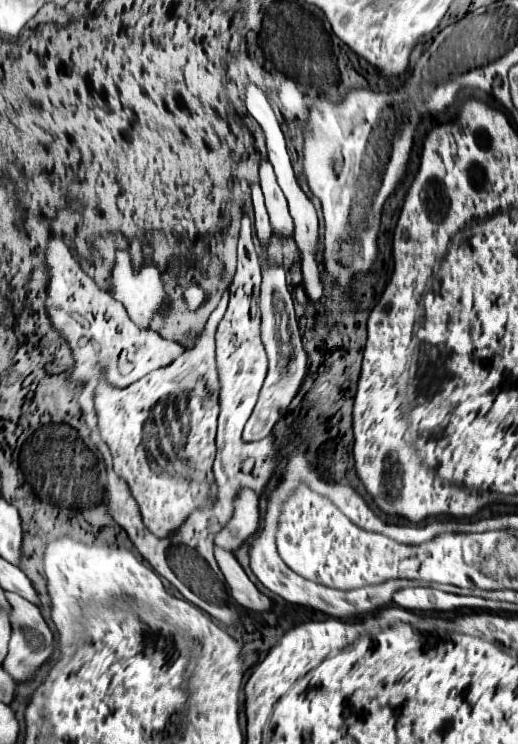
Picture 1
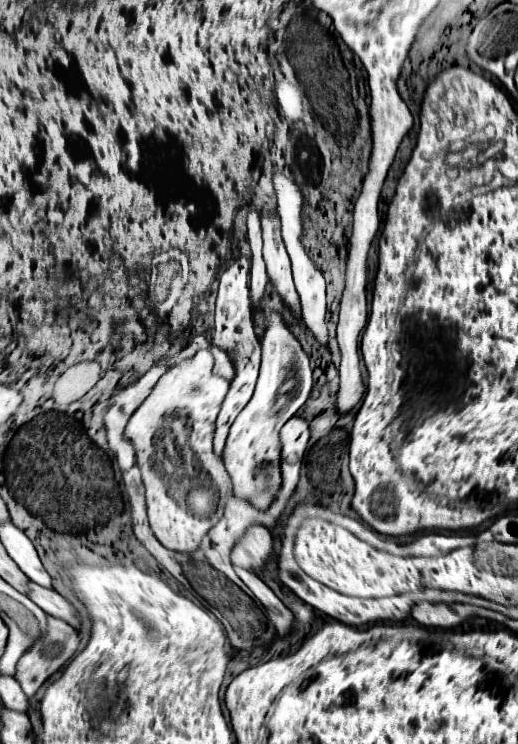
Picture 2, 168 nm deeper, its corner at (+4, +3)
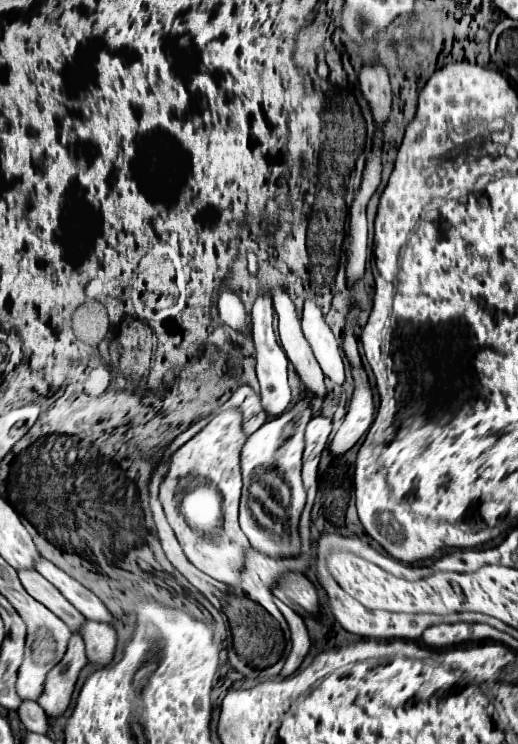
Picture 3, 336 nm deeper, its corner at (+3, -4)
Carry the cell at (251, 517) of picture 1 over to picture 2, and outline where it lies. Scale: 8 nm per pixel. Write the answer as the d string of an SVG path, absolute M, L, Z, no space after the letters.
M253 523L247 531L237 539L235 547L231 549L231 561L247 571L261 571L263 565L269 561L273 551L273 541L261 523Z

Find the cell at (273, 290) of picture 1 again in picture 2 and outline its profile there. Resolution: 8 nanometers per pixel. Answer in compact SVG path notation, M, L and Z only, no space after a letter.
M263 311L263 313L265 313L263 331L259 335L261 349L263 349L263 359L261 359L259 379L257 379L257 385L255 385L251 401L247 403L247 407L239 413L239 417L231 425L223 459L225 459L227 471L229 471L231 479L233 479L235 493L245 497L245 499L249 499L255 507L263 507L265 509L273 501L273 497L275 497L275 493L279 491L279 485L281 485L281 475L279 475L279 429L307 401L307 397L311 393L311 387L313 387L313 371L311 371L307 353L303 351L301 343L295 339L295 335L289 331L283 315L279 311Z

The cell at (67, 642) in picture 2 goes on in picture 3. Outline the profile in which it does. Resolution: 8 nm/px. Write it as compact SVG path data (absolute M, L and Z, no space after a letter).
M74 634L70 638L66 656L62 658L62 662L58 666L54 666L46 678L44 684L44 692L38 698L38 704L46 710L48 716L58 718L66 712L66 708L70 706L72 700L72 692L78 680L78 674L82 672L82 668L88 664L86 660L86 652L84 652L84 640Z

